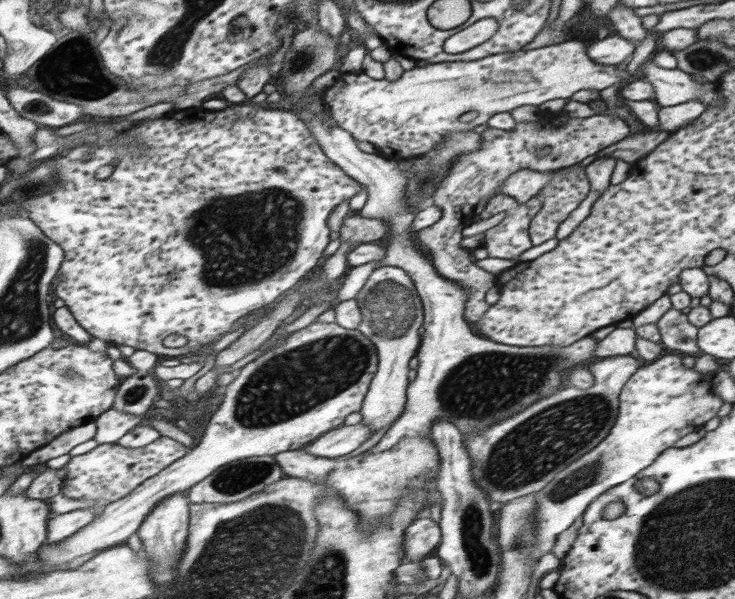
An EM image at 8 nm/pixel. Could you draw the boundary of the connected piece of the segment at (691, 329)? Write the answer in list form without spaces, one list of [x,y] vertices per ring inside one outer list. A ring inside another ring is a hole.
[[[669,308],[656,322],[663,348],[677,350],[681,355],[699,357],[702,352],[696,345],[697,327],[689,324],[686,315]]]

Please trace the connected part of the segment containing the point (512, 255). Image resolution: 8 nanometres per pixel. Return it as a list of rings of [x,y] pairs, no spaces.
[[[497,194],[487,200],[485,208],[478,214],[481,219],[489,218],[493,214],[504,212],[504,218],[495,226],[484,232],[484,241],[481,246],[485,248],[489,258],[503,258],[503,260],[511,260],[518,262],[519,254],[524,250],[529,250],[532,242],[529,237],[529,226],[535,214],[542,208],[542,203],[537,196],[533,196],[526,200],[524,204],[518,204],[511,196],[505,194]]]

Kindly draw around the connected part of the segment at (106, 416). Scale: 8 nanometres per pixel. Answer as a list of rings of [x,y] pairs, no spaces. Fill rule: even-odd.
[[[111,409],[103,413],[96,421],[97,432],[94,440],[98,445],[119,443],[133,428],[145,423],[144,415],[121,413],[119,410]]]

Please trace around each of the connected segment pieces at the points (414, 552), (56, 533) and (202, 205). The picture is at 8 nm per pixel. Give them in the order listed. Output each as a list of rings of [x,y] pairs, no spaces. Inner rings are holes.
[[[430,517],[417,518],[403,532],[402,562],[421,561],[422,556],[431,555],[440,541],[438,523]]]
[[[90,508],[73,510],[66,514],[52,515],[49,528],[48,544],[59,544],[95,520],[97,514]]]
[[[229,104],[225,110],[218,110],[215,114],[213,111],[187,108],[155,119],[138,121],[127,130],[127,134],[137,134],[139,142],[145,144],[147,149],[131,153],[127,145],[117,145],[117,143],[115,145],[107,143],[103,146],[89,144],[76,146],[65,156],[56,158],[54,162],[59,185],[55,185],[43,196],[37,196],[25,203],[25,210],[29,212],[35,224],[65,251],[66,260],[63,261],[59,271],[63,279],[61,281],[59,278],[55,279],[55,295],[65,302],[77,322],[89,334],[110,345],[125,344],[134,349],[179,358],[183,356],[183,352],[189,350],[193,352],[200,346],[217,340],[215,336],[225,332],[229,324],[233,324],[237,318],[269,302],[275,302],[285,290],[293,288],[311,268],[317,268],[317,260],[329,242],[327,223],[330,213],[362,189],[354,178],[330,162],[305,122],[291,110],[267,108],[265,104],[240,106]],[[85,154],[90,155],[89,161],[83,161]],[[115,158],[119,161],[115,166],[115,172],[107,180],[99,180],[97,169],[111,165]],[[171,334],[179,334],[187,338],[186,344],[179,348],[167,348],[166,338]]]

